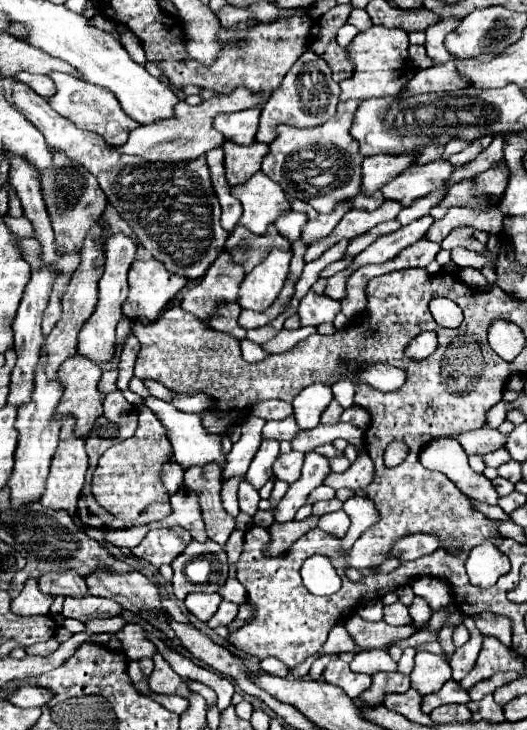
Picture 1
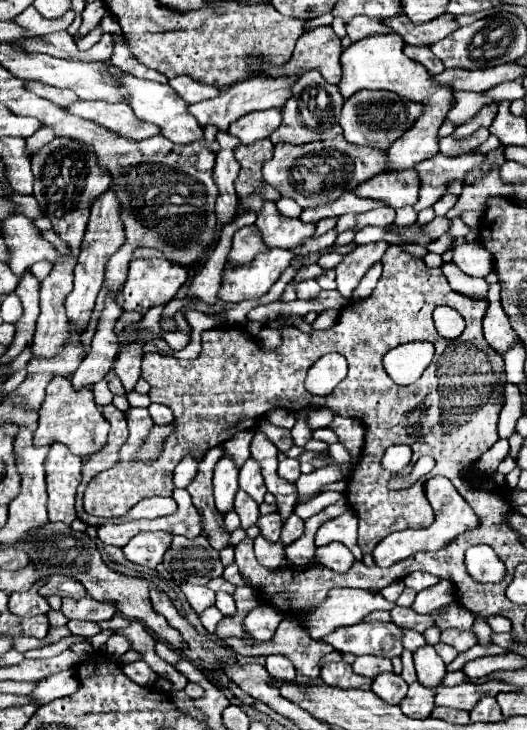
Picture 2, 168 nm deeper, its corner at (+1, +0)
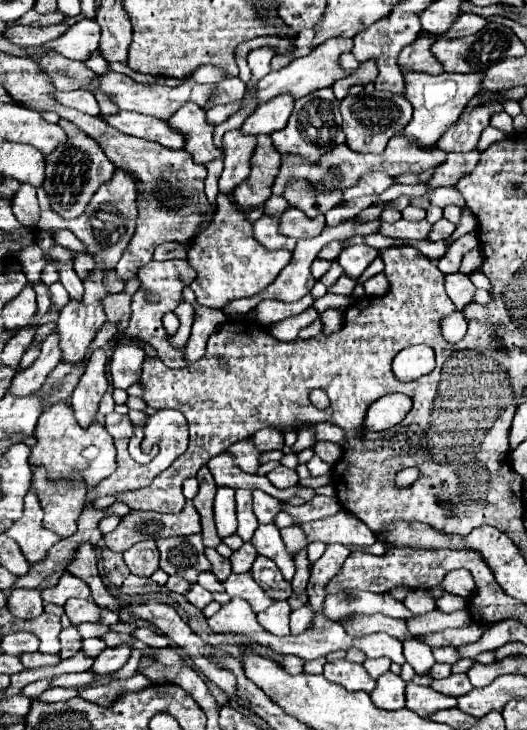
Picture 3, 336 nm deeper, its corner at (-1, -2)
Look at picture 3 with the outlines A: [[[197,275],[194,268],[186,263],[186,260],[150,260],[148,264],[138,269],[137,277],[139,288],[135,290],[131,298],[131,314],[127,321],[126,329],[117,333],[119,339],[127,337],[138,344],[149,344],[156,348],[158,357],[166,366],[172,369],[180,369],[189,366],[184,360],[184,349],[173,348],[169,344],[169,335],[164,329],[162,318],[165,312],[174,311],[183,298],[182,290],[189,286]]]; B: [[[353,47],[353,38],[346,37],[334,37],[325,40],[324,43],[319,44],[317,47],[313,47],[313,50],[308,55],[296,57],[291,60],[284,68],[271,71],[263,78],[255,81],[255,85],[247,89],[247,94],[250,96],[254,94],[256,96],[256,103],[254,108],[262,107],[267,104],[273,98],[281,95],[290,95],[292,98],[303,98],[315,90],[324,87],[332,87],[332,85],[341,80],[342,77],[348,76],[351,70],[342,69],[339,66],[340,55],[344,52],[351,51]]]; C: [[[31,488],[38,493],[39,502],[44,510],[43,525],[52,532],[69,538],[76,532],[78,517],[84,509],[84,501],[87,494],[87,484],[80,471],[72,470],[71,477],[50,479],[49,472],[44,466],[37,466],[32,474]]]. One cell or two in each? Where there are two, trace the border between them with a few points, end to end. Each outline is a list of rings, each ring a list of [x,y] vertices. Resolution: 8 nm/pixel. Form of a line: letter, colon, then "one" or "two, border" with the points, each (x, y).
A: one
B: one
C: one

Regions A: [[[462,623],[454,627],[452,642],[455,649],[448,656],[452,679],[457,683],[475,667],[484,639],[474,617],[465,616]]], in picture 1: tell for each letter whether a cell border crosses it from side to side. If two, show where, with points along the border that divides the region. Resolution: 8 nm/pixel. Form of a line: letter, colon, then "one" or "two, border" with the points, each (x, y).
A: two, border (463, 624), (469, 637), (462, 645), (455, 648)

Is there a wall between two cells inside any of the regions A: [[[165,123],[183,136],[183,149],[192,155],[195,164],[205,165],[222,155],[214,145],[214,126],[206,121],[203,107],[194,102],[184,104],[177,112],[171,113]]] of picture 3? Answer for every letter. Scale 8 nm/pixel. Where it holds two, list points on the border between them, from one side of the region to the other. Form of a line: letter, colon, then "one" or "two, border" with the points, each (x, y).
A: one

